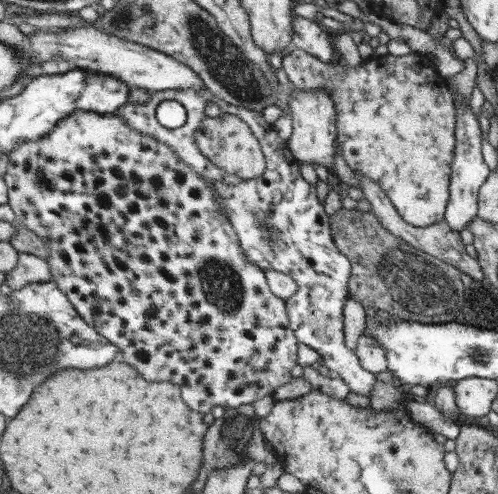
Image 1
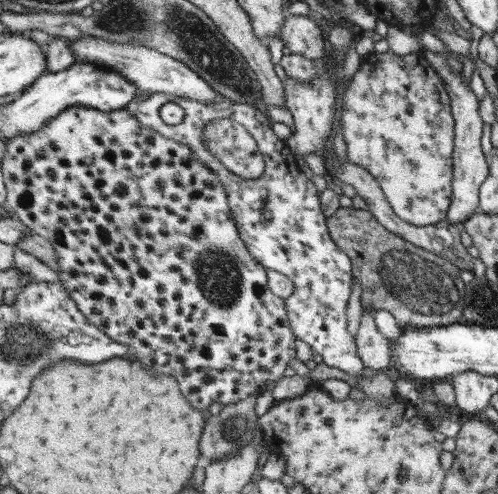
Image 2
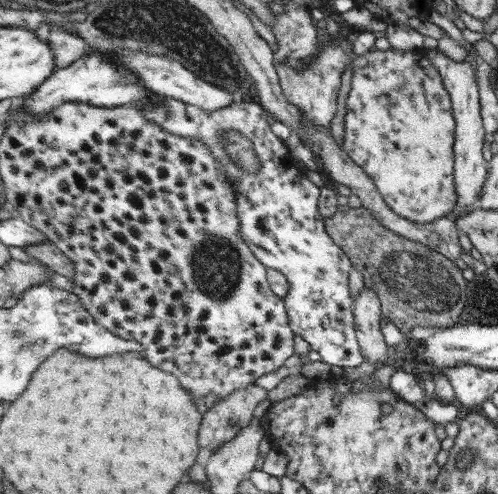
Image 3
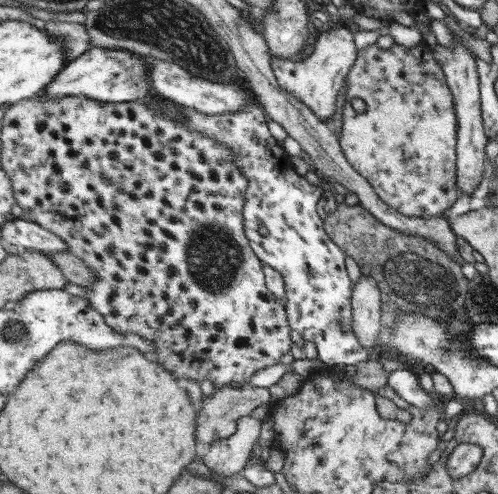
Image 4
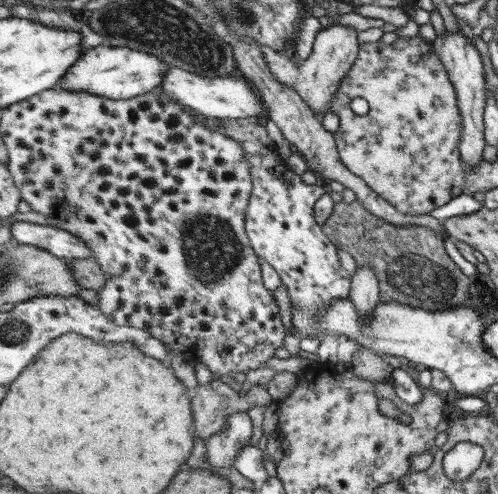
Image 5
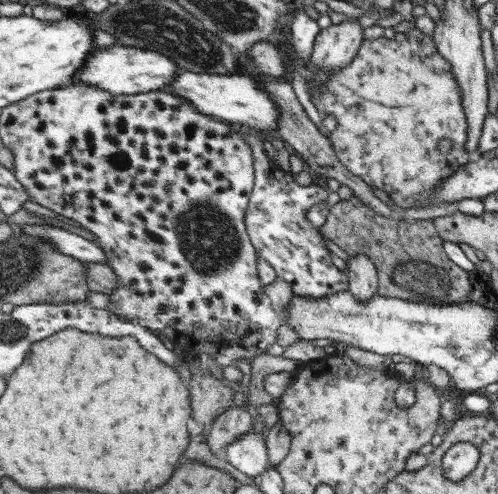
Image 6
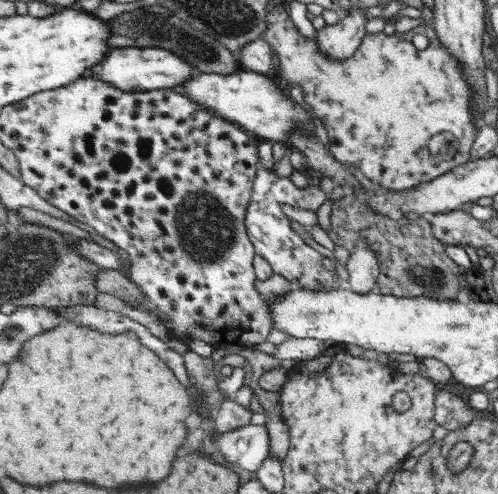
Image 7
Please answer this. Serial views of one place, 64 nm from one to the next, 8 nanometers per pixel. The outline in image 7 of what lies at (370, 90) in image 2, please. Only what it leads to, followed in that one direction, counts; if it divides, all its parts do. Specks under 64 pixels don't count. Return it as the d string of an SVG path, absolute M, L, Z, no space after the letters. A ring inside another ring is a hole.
M283 4L269 6L267 12L267 32L263 38L271 44L279 60L279 76L289 84L301 86L305 102L313 108L315 116L329 134L329 150L343 166L353 166L355 170L365 174L367 180L377 186L385 186L389 192L409 194L411 190L435 182L437 178L449 174L449 170L457 170L457 166L467 162L467 148L471 148L473 136L479 132L471 112L473 90L463 76L461 64L441 44L431 26L419 24L411 32L395 32L393 36L387 36L385 32L367 34L361 48L351 58L339 62L319 50L317 38L307 38L299 32L297 24L291 18L291 12L287 12ZM417 34L429 38L427 50L415 48L413 38ZM439 132L449 132L457 140L455 158L447 162L435 160L429 154L429 138Z

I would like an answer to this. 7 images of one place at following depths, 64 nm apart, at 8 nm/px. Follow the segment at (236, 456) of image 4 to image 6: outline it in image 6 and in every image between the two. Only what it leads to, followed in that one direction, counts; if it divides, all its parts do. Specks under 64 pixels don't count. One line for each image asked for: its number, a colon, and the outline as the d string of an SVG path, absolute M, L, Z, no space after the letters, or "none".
5: M245 412L231 414L227 420L227 430L207 440L211 464L217 468L237 468L237 456L241 450L245 450L245 446L249 446L255 434L253 424L257 422L251 420L251 416Z
6: M229 408L225 414L217 418L217 422L209 430L209 444L217 456L227 458L227 450L233 442L241 440L255 426L255 418L245 408Z

